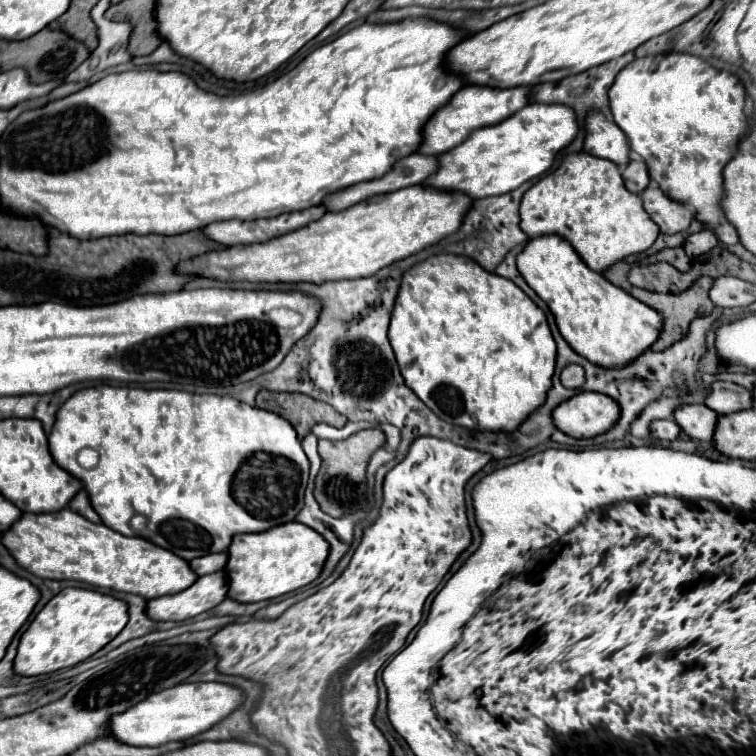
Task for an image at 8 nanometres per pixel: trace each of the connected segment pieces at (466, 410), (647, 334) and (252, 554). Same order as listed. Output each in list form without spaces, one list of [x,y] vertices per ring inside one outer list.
[[[432,256],[426,262],[410,268],[402,276],[402,286],[392,310],[392,322],[390,322],[390,332],[388,332],[390,344],[394,348],[402,378],[406,386],[442,420],[462,426],[466,430],[492,430],[492,432],[512,432],[518,428],[534,410],[542,406],[546,400],[548,390],[552,388],[552,374],[556,366],[556,342],[550,334],[548,322],[544,312],[510,280],[500,278],[496,274],[486,274],[484,268],[480,268],[476,262],[470,262],[470,258],[458,258],[458,256]]]
[[[560,236],[528,240],[526,248],[516,256],[516,264],[528,286],[548,304],[562,338],[586,360],[618,370],[640,358],[658,340],[664,326],[662,316],[610,284],[602,274],[592,272]]]
[[[288,522],[266,532],[234,536],[228,554],[228,598],[238,602],[260,602],[290,594],[314,582],[328,560],[330,544],[310,526],[302,526],[302,522]]]

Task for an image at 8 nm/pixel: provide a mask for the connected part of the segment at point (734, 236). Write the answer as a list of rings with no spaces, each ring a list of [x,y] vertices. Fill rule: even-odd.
[[[722,222],[722,224],[720,224],[720,228],[718,228],[718,238],[720,238],[726,246],[740,242],[740,240],[738,240],[738,232],[736,232],[736,228],[734,228],[730,222]]]

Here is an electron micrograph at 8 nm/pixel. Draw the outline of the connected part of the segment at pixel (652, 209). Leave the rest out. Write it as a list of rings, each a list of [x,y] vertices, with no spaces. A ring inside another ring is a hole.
[[[650,184],[648,190],[642,194],[644,210],[652,218],[652,222],[660,228],[662,234],[678,234],[688,230],[694,220],[690,208],[670,200],[658,186]]]

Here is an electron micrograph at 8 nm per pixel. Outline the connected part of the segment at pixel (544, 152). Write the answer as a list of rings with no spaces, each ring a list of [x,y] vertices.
[[[528,104],[500,124],[474,130],[466,142],[442,154],[442,158],[446,158],[446,166],[442,166],[442,170],[438,170],[438,174],[434,174],[426,184],[440,190],[458,190],[474,200],[506,194],[548,172],[556,154],[570,146],[576,136],[578,122],[574,108],[564,104]]]

